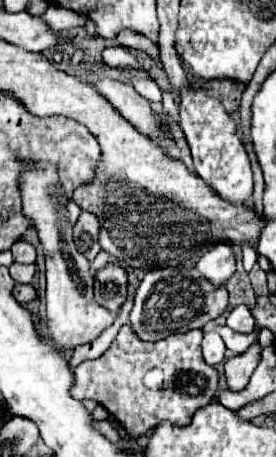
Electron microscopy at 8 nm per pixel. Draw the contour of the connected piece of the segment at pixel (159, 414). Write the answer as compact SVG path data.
M123 325L111 347L99 359L81 363L75 369L71 395L75 399L95 399L123 425L131 439L143 437L163 421L187 427L193 413L217 397L219 387L219 371L203 361L201 339L203 333L195 329L147 343L137 337L131 325Z

